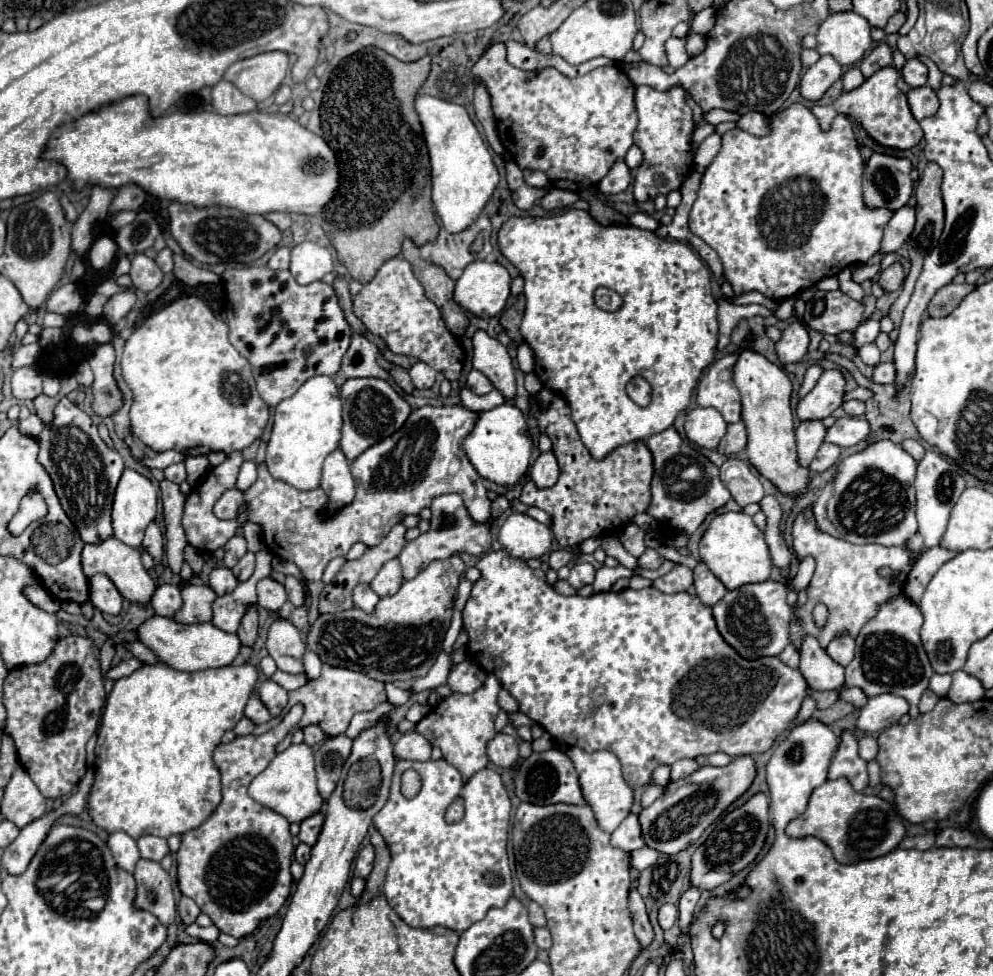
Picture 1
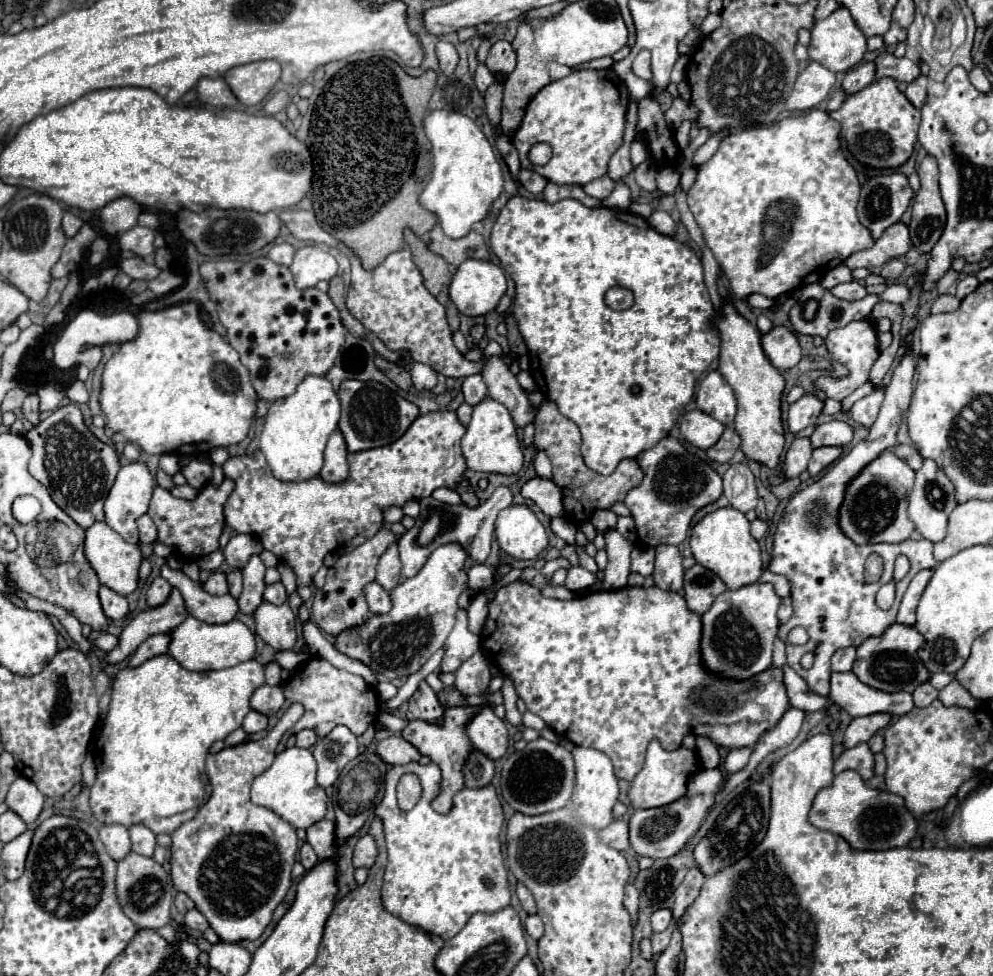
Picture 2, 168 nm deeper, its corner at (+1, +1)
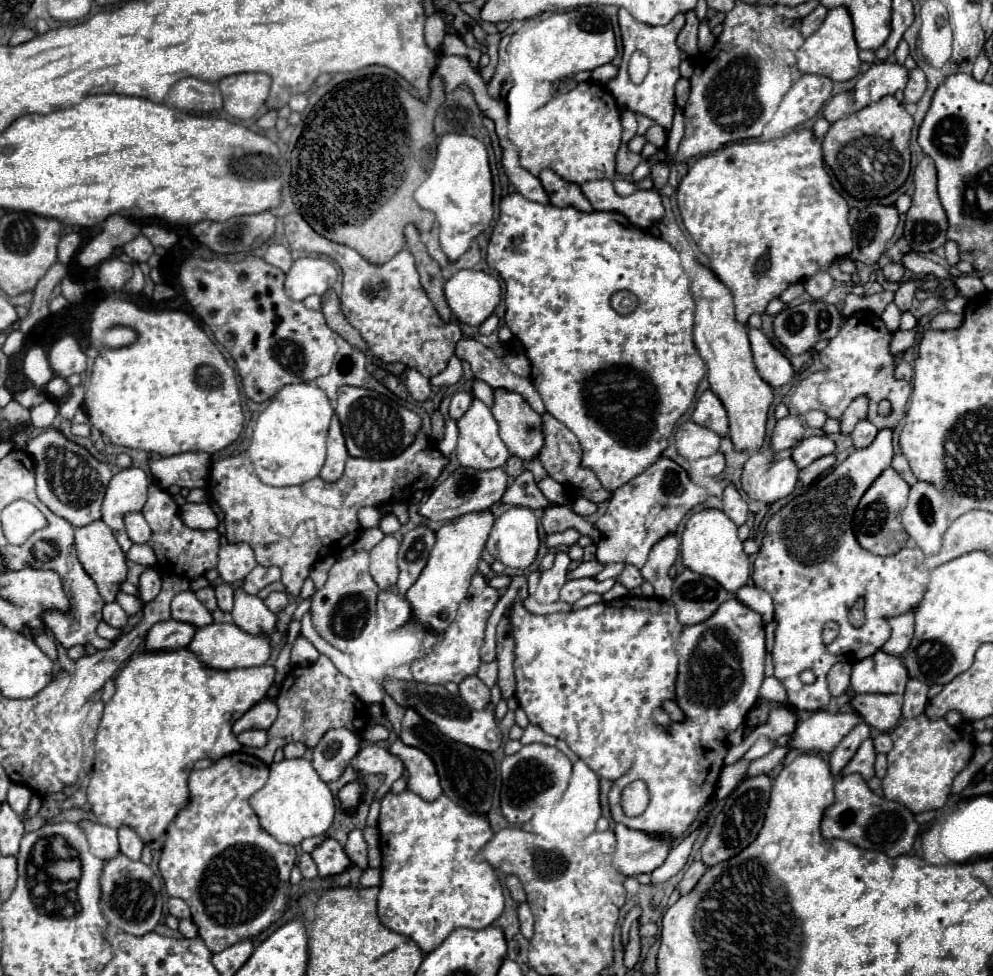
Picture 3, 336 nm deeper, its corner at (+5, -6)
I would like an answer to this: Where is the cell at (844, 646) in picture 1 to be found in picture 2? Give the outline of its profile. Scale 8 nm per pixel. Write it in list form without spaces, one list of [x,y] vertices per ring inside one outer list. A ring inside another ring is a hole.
[[[854,647],[838,649],[832,655],[832,671],[852,671],[854,659],[856,659],[856,649]]]

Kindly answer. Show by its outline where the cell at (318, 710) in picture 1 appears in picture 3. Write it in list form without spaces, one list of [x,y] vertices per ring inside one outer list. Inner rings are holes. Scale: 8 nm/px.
[[[320,656],[318,662],[310,666],[292,668],[280,686],[276,706],[278,718],[268,728],[268,744],[260,750],[254,750],[254,754],[268,764],[272,762],[274,752],[288,742],[302,742],[308,748],[314,748],[318,740],[324,736],[324,732],[330,728],[364,728],[364,718],[360,716],[356,696],[348,688],[348,678],[340,674],[326,656]]]

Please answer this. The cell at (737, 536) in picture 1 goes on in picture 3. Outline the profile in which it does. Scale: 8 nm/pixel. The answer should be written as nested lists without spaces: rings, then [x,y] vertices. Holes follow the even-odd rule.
[[[716,508],[694,512],[686,522],[686,528],[682,532],[682,564],[692,572],[714,578],[730,594],[742,588],[750,578],[750,562],[742,550],[738,528],[722,510]]]

